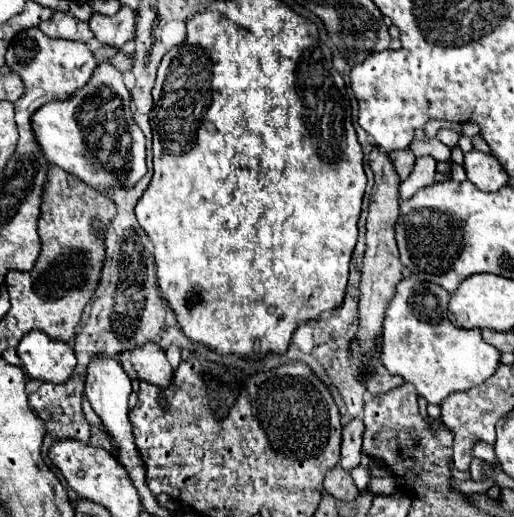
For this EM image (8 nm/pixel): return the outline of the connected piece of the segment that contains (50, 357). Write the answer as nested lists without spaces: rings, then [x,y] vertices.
[[[39,330],[23,336],[17,346],[17,354],[23,362],[25,374],[41,382],[63,384],[77,364],[73,348],[69,344],[51,340]]]

